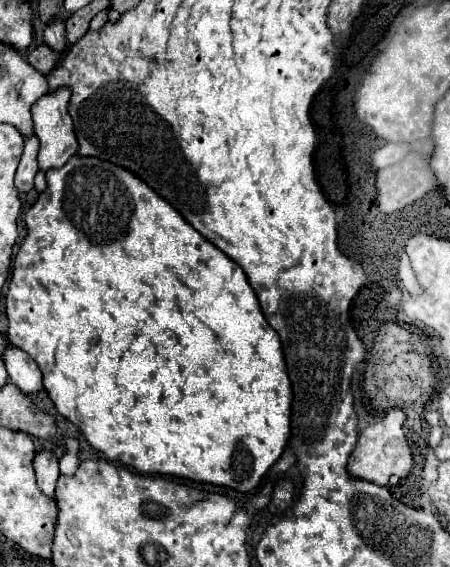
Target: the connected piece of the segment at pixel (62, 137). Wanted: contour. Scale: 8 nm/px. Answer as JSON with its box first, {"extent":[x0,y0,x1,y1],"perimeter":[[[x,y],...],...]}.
{"extent":[32,89,78,171],"perimeter":[[[58,89],[56,93],[44,95],[34,107],[32,107],[32,117],[34,117],[34,133],[40,139],[40,153],[38,153],[38,165],[42,171],[48,169],[58,169],[64,167],[64,163],[78,153],[78,141],[74,135],[72,119],[68,115],[68,101],[70,101],[70,89]]]}

